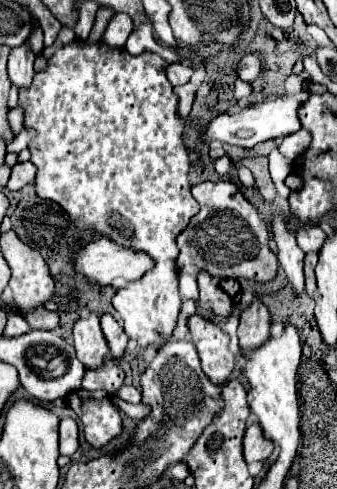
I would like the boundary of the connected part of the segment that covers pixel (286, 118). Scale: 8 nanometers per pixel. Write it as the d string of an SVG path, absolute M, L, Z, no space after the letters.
M297 92L291 96L277 96L277 98L265 98L263 102L257 102L249 108L243 108L235 114L221 114L217 116L209 128L207 128L207 138L213 142L221 144L233 144L241 148L253 148L259 142L277 138L277 136L289 136L297 130L301 130L301 122L297 116L297 110L305 100L309 98L309 92Z

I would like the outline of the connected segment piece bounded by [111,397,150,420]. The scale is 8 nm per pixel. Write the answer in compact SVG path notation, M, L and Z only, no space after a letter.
M111 397L113 404L117 404L117 407L123 411L126 415L134 420L141 420L146 418L150 413L150 407L139 402L138 404L128 403L123 401L119 397Z

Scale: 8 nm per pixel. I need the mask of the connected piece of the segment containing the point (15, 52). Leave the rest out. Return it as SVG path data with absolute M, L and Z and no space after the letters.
M21 44L17 48L11 48L11 54L9 54L9 80L17 86L17 88L27 88L33 80L33 60L35 60L35 54L31 52L29 44Z

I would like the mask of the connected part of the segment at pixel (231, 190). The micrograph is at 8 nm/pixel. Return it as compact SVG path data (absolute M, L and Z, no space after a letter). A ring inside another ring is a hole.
M227 180L201 182L193 186L191 194L201 204L201 210L177 238L179 272L197 276L201 270L205 270L215 278L243 276L257 282L273 280L277 272L277 256L267 246L271 238L269 228L263 224L257 208L239 192L237 184Z

